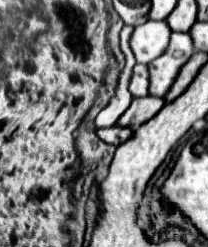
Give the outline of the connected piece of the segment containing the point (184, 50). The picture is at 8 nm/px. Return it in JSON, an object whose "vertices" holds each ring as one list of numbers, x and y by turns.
{"vertices":[[172,32,170,44,164,50,162,56,158,56,154,62,148,64,150,74,150,96,164,96,168,92,168,86,172,86,172,78,176,78,176,70,190,58,192,54,192,40,188,34]]}

